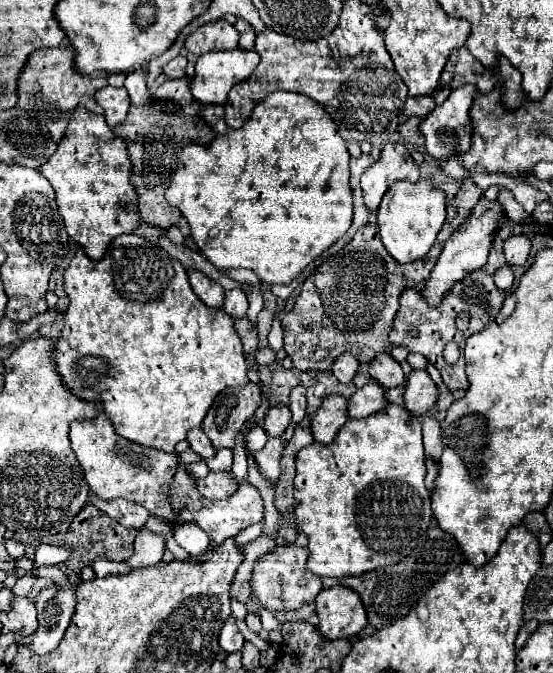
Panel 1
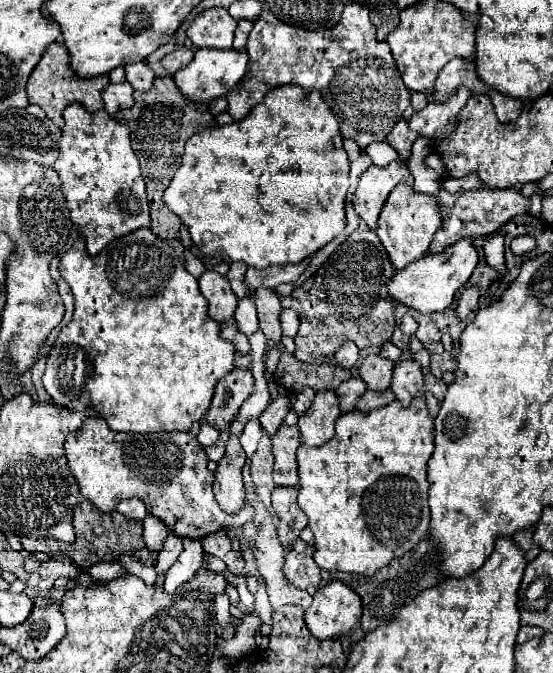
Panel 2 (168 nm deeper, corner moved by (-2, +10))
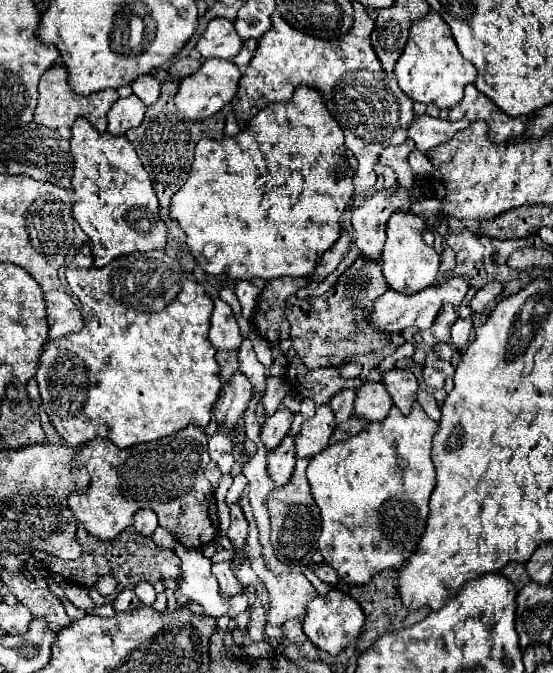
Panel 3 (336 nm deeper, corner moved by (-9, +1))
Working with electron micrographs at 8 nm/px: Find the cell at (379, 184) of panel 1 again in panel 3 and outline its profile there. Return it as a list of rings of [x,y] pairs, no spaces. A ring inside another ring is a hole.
[[[405,187],[383,189],[371,197],[365,197],[361,207],[353,209],[353,229],[355,229],[355,247],[361,257],[377,261],[385,243],[385,225],[387,219],[397,211],[409,211],[411,199]]]

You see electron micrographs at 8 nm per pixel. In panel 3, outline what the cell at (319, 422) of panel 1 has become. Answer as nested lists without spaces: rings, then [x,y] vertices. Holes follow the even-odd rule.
[[[329,405],[317,407],[315,417],[303,421],[301,431],[293,437],[297,459],[315,457],[317,453],[321,453],[327,447],[335,425],[337,423],[335,423],[335,415],[333,415],[331,407]]]

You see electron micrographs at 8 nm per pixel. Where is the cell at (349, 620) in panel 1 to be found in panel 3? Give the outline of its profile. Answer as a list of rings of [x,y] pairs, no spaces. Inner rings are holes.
[[[331,589],[325,597],[315,597],[307,603],[307,613],[301,623],[309,641],[319,651],[325,651],[331,657],[335,657],[359,637],[361,627],[363,627],[363,611],[359,609],[359,603],[355,603],[355,599],[351,599],[347,593],[339,589]]]

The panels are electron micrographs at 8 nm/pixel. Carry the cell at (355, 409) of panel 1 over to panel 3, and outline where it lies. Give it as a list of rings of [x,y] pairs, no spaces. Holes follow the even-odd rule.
[[[343,389],[339,391],[331,401],[329,401],[329,407],[331,411],[335,413],[335,419],[337,423],[343,423],[351,417],[353,413],[353,403],[355,403],[355,391],[353,389]]]

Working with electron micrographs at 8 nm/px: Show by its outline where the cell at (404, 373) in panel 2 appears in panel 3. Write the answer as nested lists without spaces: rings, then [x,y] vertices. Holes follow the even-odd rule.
[[[391,369],[383,373],[381,383],[389,391],[395,407],[399,407],[401,413],[409,413],[411,405],[417,399],[417,389],[419,389],[415,375],[407,369]]]

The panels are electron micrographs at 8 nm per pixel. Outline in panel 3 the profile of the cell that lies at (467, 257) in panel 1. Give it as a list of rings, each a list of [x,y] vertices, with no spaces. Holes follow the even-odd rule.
[[[453,277],[453,279],[447,279],[443,281],[439,287],[431,285],[427,289],[423,289],[423,293],[415,293],[415,295],[401,295],[401,293],[395,293],[393,289],[389,289],[387,293],[383,293],[375,305],[373,305],[373,311],[371,315],[367,317],[367,325],[375,331],[383,331],[387,335],[395,335],[407,327],[417,327],[417,329],[429,329],[441,309],[443,303],[453,303],[455,307],[461,305],[465,293],[469,289],[469,279],[467,277]]]

